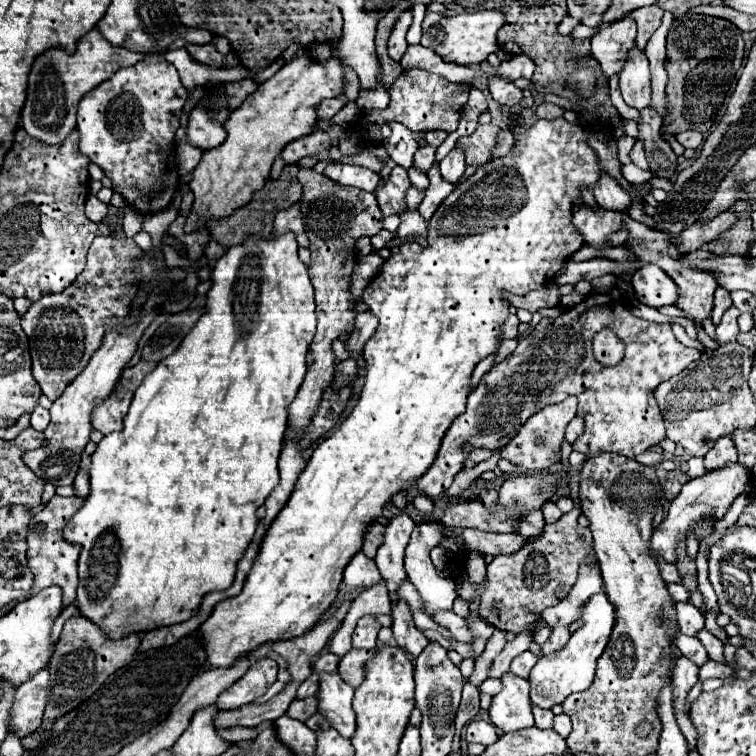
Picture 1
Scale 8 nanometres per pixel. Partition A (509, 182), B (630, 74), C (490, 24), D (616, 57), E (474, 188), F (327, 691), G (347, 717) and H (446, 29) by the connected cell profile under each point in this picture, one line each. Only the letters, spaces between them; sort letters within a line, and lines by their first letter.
A E
B
C H
D
F G

